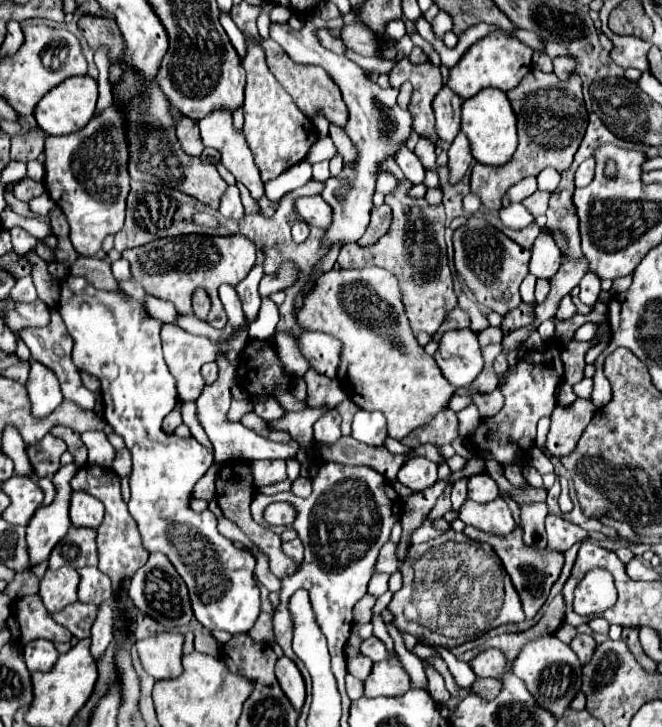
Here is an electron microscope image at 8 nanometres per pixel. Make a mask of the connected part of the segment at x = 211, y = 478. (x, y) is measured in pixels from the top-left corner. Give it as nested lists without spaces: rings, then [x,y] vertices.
[[[214,463],[214,465],[208,469],[206,477],[202,477],[202,481],[196,483],[194,493],[192,493],[192,499],[212,501],[212,499],[216,497],[216,493],[214,493],[214,481],[216,481],[216,477],[218,477],[218,463]]]

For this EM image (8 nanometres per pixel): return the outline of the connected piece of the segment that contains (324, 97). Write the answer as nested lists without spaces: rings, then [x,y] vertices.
[[[258,37],[256,41],[262,45],[262,49],[264,49],[266,57],[268,57],[268,59],[266,59],[268,69],[270,69],[272,75],[278,79],[278,83],[292,95],[294,103],[298,105],[298,109],[300,109],[306,117],[314,119],[314,113],[322,113],[328,121],[332,121],[332,123],[336,123],[336,125],[340,125],[340,127],[346,125],[346,121],[348,121],[348,109],[346,109],[346,105],[344,105],[344,101],[342,101],[342,93],[340,93],[338,85],[334,85],[334,81],[330,81],[330,75],[328,75],[322,67],[318,67],[318,65],[300,65],[300,63],[294,63],[290,57],[286,57],[284,49],[278,47],[278,45],[276,45],[274,41],[270,41],[270,39]]]

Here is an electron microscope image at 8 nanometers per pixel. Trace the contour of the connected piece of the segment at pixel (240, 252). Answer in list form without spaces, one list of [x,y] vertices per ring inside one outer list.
[[[184,235],[166,237],[146,243],[138,249],[128,249],[122,257],[130,263],[132,279],[138,281],[146,293],[172,301],[180,315],[192,315],[192,291],[204,287],[212,299],[208,323],[212,327],[226,325],[226,311],[218,301],[218,287],[222,283],[240,283],[256,261],[256,247],[242,235],[232,237],[206,237],[206,235]]]

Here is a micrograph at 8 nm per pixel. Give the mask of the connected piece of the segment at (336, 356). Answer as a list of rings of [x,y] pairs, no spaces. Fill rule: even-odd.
[[[314,331],[302,333],[298,341],[302,355],[310,361],[312,369],[316,369],[320,375],[334,379],[340,365],[342,343],[336,337],[330,337],[326,333],[314,333]]]

